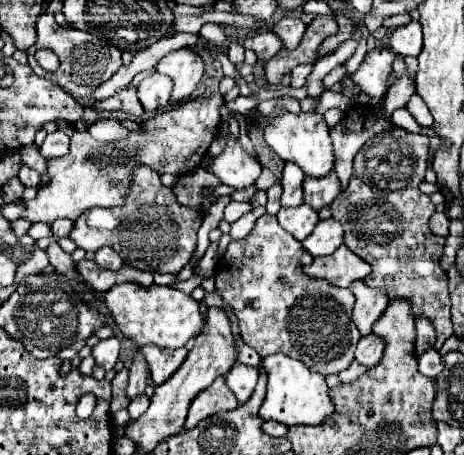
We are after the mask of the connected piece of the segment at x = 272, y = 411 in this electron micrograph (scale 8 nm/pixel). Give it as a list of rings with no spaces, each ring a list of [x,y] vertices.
[[[278,352],[278,354],[262,358],[260,368],[266,370],[266,374],[268,374],[266,400],[258,412],[258,416],[262,420],[276,420],[276,422],[286,424],[286,426],[322,424],[334,412],[324,376],[310,372],[304,364],[300,364],[300,360],[292,360],[290,356],[284,356],[282,352]]]

